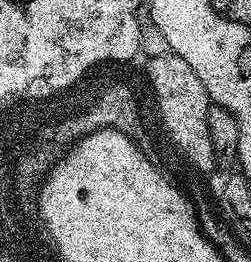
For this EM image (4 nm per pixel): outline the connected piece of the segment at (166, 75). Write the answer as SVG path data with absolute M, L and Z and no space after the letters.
M154 57L152 63L152 79L156 83L156 89L160 95L160 107L164 110L164 119L171 128L171 133L176 138L172 145L193 163L200 171L208 171L212 166L217 166L218 160L214 153L214 147L210 145L210 125L208 124L208 109L210 100L202 81L198 81L198 73L182 61L182 57L176 59Z

